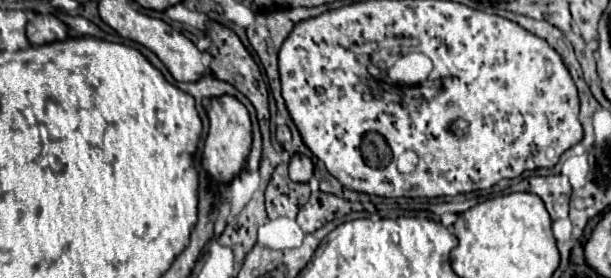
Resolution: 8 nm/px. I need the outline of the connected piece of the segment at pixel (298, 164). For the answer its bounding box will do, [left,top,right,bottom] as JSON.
[290,154,314,182]

